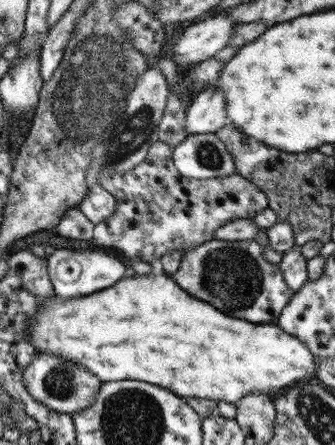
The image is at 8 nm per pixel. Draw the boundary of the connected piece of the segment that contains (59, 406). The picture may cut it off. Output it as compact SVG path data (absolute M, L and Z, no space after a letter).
M36 352L31 358L31 362L24 367L22 379L24 389L31 399L41 403L50 411L67 414L79 412L89 407L95 400L102 383L93 375L89 375L87 371L83 371L83 367L79 369L77 365L67 363L60 357L53 357L41 352Z

